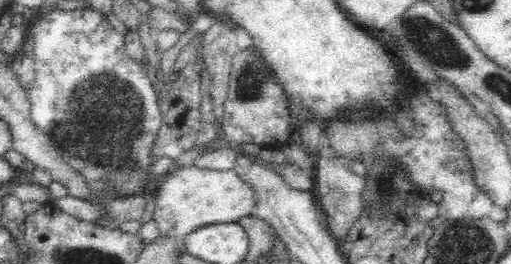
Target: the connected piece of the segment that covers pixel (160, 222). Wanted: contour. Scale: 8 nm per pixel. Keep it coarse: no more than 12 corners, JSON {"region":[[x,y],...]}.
{"region":[[191,165],[153,188],[162,236],[252,216],[257,189]]}

